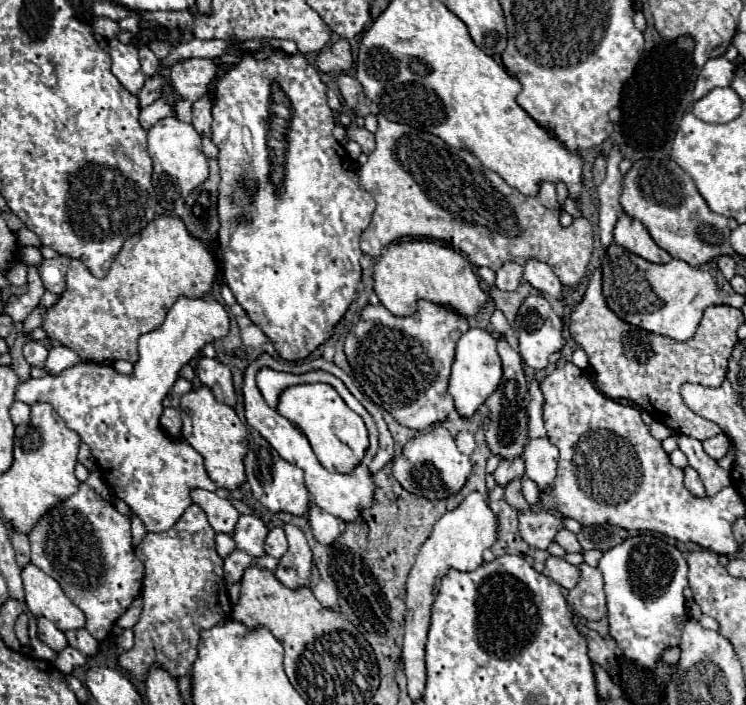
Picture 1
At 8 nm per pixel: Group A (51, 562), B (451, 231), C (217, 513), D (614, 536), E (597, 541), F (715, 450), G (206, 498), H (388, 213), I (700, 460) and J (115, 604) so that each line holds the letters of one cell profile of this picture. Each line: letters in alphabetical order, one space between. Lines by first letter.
A J
B H
C G
D E
F
I

